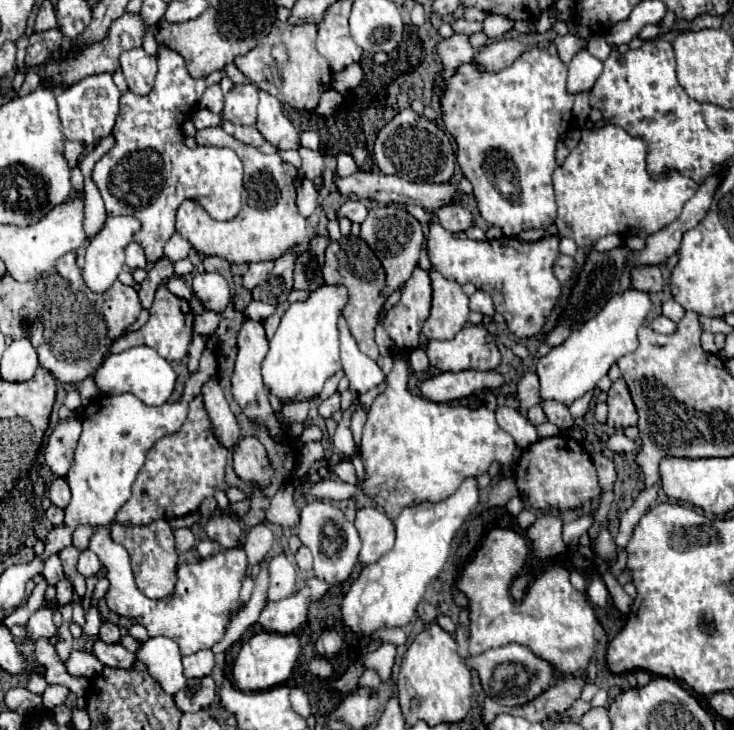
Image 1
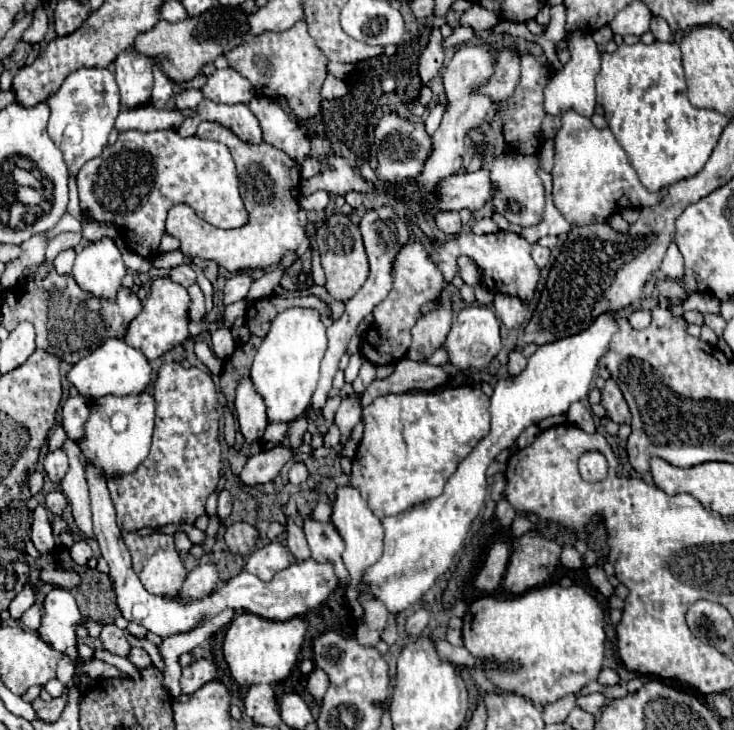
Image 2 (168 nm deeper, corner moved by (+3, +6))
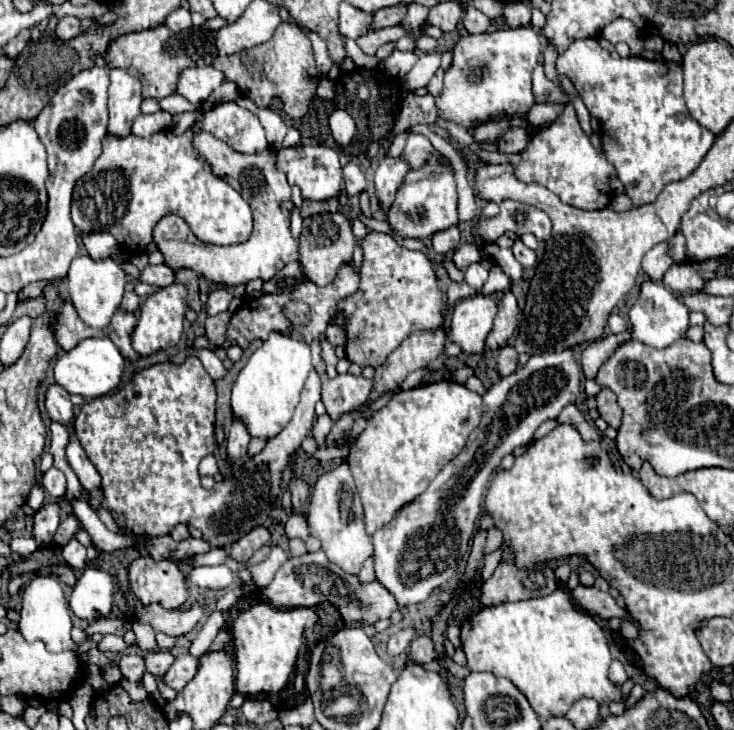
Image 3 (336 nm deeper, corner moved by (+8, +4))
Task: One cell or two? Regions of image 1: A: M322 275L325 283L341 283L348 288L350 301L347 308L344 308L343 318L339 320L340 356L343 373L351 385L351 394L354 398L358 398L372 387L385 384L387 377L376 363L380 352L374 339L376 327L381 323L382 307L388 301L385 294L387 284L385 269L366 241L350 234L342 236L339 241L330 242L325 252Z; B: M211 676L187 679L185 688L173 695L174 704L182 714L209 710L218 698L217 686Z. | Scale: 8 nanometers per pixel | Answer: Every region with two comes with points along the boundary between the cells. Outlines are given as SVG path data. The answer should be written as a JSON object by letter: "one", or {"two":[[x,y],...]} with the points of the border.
{"A":{"two":[[344,317],[348,331],[357,346],[375,360]]},"B":"one"}

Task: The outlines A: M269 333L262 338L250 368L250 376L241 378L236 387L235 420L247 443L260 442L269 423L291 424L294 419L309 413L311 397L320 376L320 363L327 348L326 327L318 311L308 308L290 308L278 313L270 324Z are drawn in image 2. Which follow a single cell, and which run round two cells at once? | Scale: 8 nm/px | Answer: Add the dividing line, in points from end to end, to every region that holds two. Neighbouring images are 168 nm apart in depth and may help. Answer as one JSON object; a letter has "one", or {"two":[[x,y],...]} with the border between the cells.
{"A":{"two":[[249,376],[248,378],[252,382],[254,390],[263,401],[265,417],[269,422]]}}

